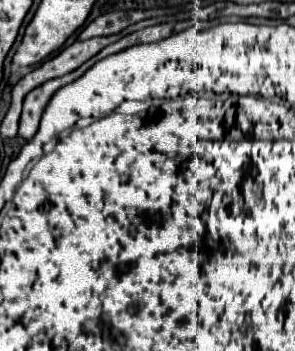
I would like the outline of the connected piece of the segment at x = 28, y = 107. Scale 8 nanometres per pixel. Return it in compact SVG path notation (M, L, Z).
M84 64L84 66L80 66L78 70L74 70L74 72L66 74L66 76L48 80L46 84L38 86L36 90L32 90L32 92L24 98L24 108L22 108L22 118L20 118L20 130L18 130L18 134L20 134L22 138L30 140L30 138L38 132L38 124L40 124L40 118L42 118L42 112L44 112L42 108L46 108L46 104L50 102L52 94L54 94L58 88L62 88L62 86L74 82L76 78L80 78L86 70L88 70L88 66Z

